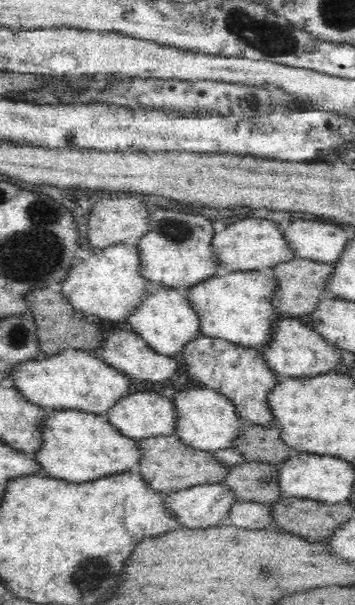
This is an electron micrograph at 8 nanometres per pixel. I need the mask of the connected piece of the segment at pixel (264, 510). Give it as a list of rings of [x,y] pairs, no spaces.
[[[235,501],[221,524],[245,530],[259,530],[269,528],[271,520],[271,508],[268,504]]]

